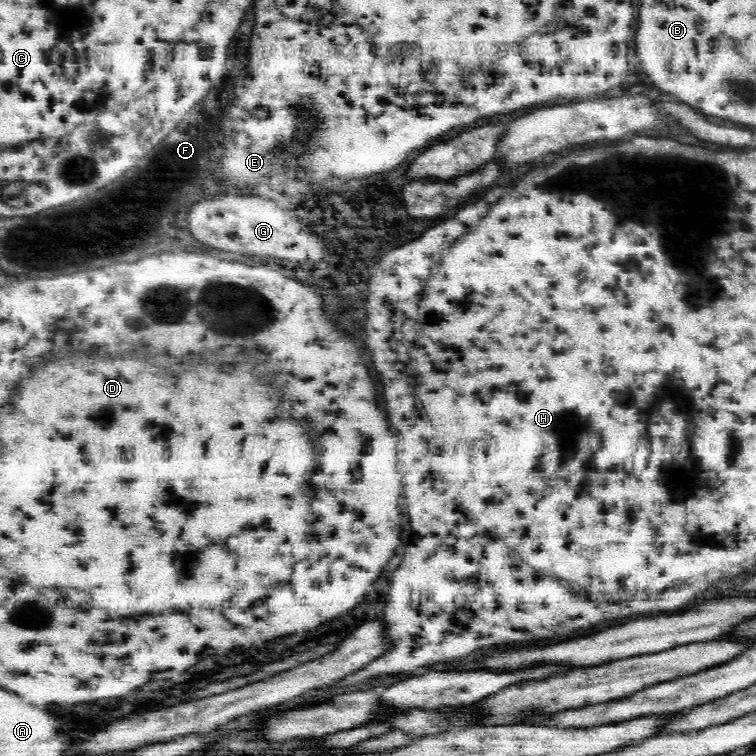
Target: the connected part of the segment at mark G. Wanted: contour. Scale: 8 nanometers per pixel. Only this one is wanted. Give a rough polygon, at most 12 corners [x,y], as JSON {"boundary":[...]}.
{"boundary":[[216,196],[190,212],[198,242],[318,262],[308,224],[258,196]]}

